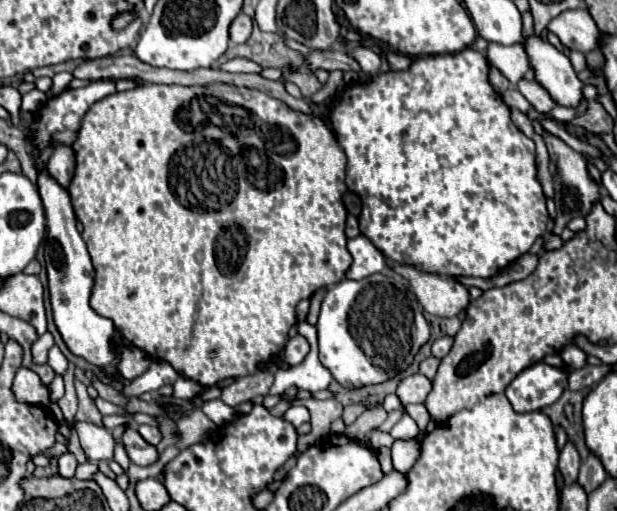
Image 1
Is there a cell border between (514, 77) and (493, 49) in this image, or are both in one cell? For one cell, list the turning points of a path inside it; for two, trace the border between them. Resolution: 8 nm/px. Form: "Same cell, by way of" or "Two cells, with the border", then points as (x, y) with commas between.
Same cell, by way of (506, 63)

